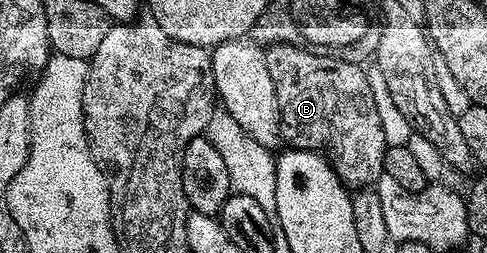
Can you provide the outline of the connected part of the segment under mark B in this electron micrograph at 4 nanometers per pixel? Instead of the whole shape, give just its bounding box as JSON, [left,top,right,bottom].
[265,45,387,191]

